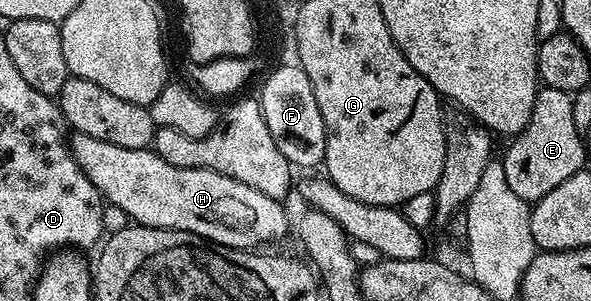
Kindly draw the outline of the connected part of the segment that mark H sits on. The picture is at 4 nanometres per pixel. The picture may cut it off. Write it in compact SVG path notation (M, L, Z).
M78 131L71 133L70 147L74 162L78 162L86 178L94 182L96 189L111 207L124 210L129 221L144 224L148 228L189 232L212 244L245 250L259 249L259 244L280 240L288 232L288 212L281 201L266 198L266 194L254 190L254 186L246 186L246 182L238 182L221 172L170 166L170 162L166 162L166 158L162 158L151 147L126 150L126 146L114 146L114 142L102 142L102 138L90 138L90 134Z

